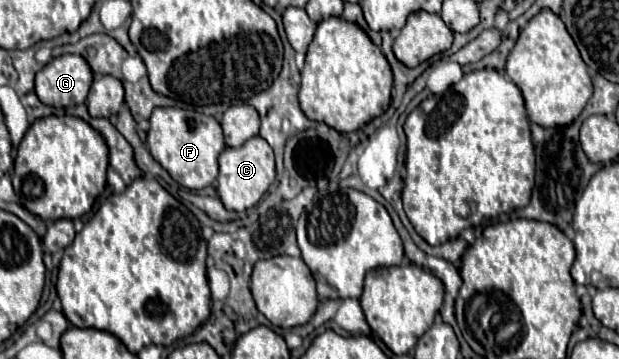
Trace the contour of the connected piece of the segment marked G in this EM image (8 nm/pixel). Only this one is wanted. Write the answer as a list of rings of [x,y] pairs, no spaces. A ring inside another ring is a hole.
[[[61,55],[49,61],[35,77],[35,93],[41,103],[67,109],[69,105],[85,105],[91,87],[91,69],[81,55]]]

